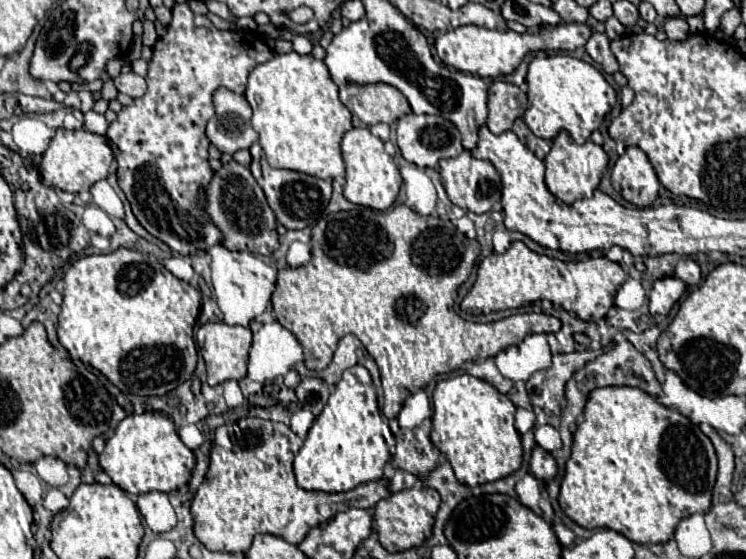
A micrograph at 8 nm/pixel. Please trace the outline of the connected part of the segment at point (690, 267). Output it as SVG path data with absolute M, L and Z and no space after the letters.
M692 257L678 261L678 265L676 265L676 277L680 277L690 287L700 285L700 281L702 281L700 267L698 267L698 263Z

